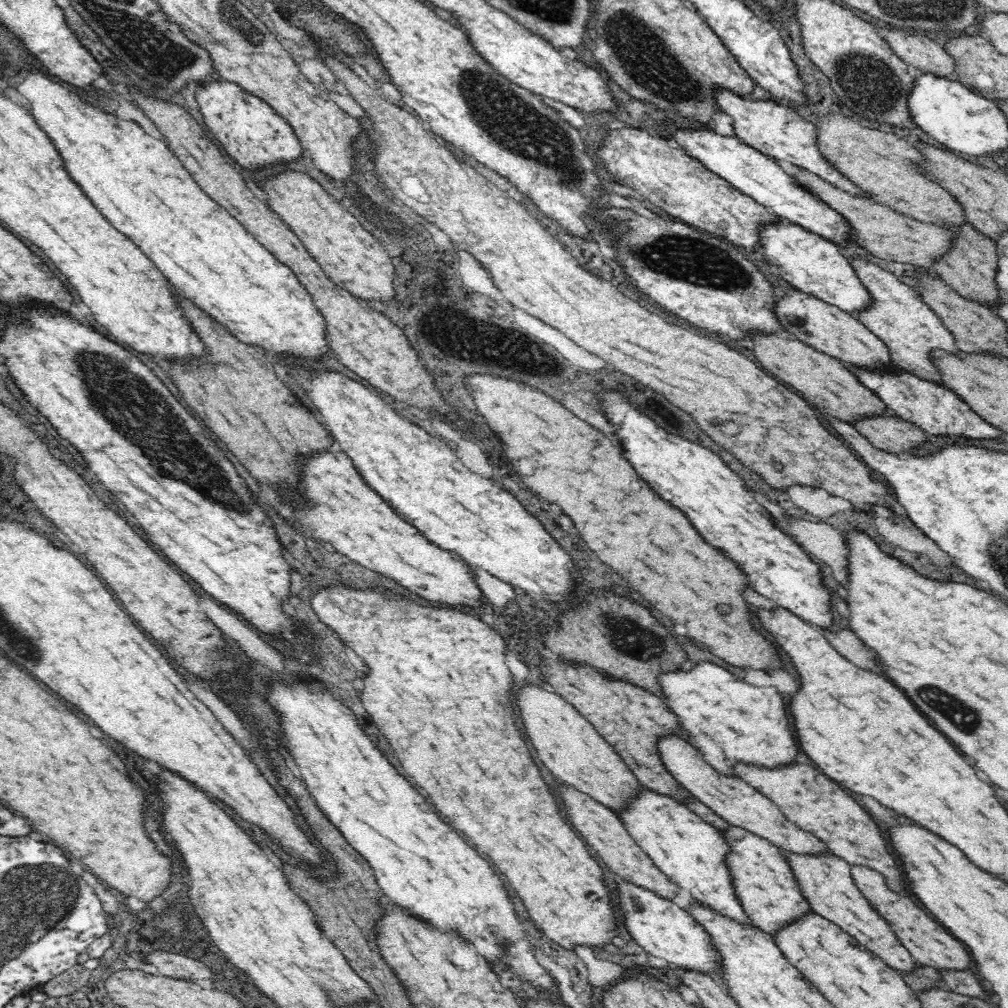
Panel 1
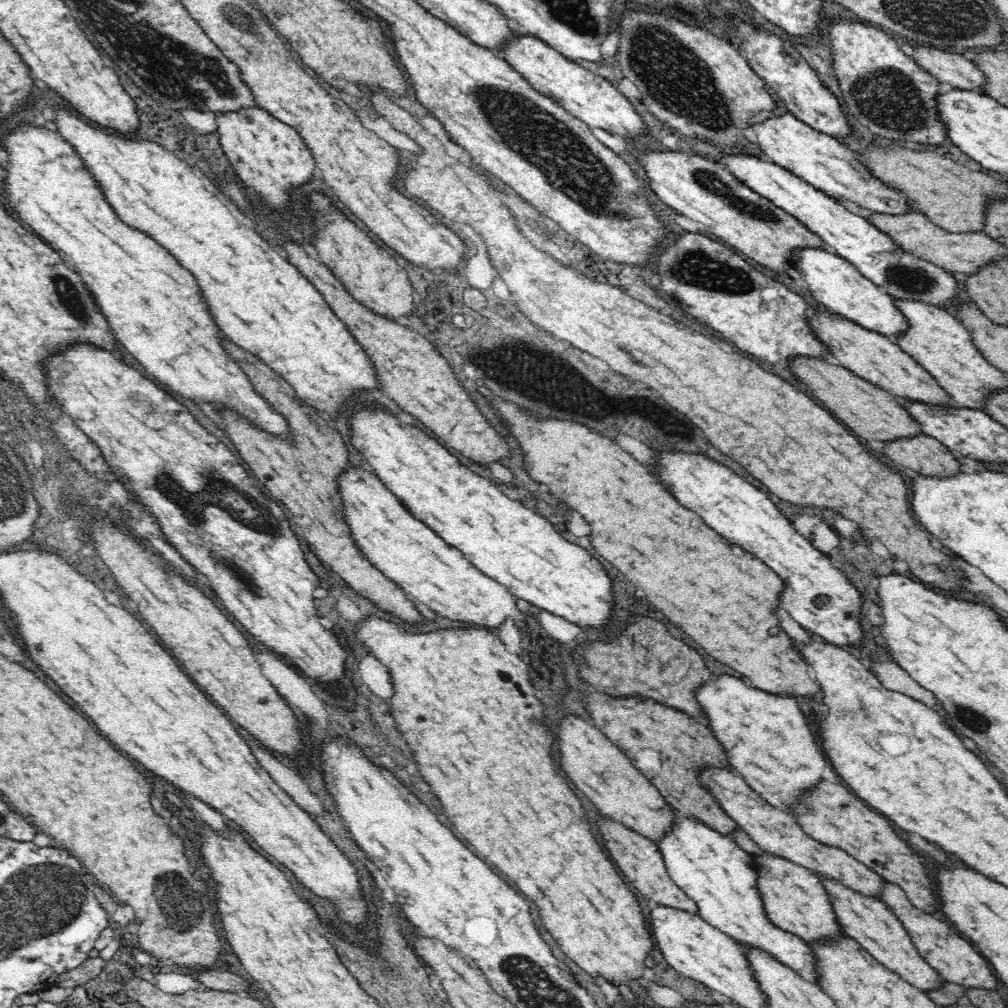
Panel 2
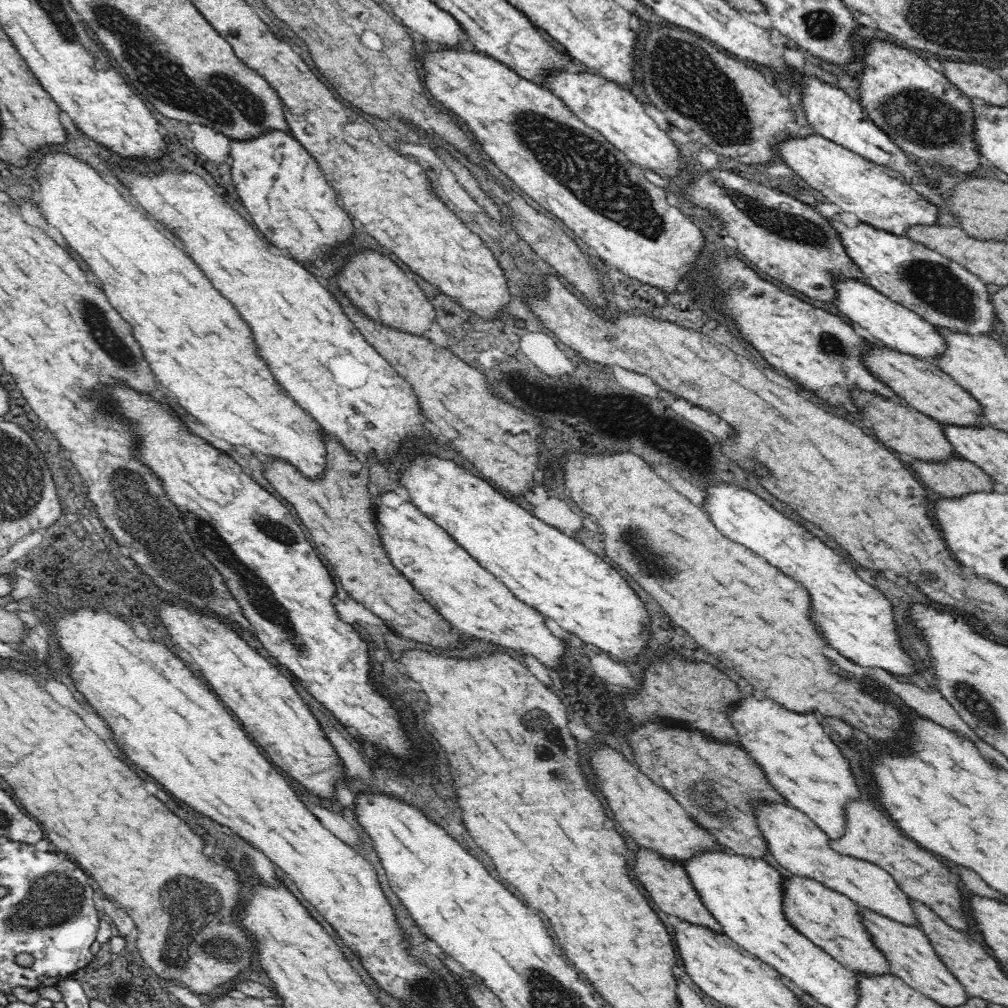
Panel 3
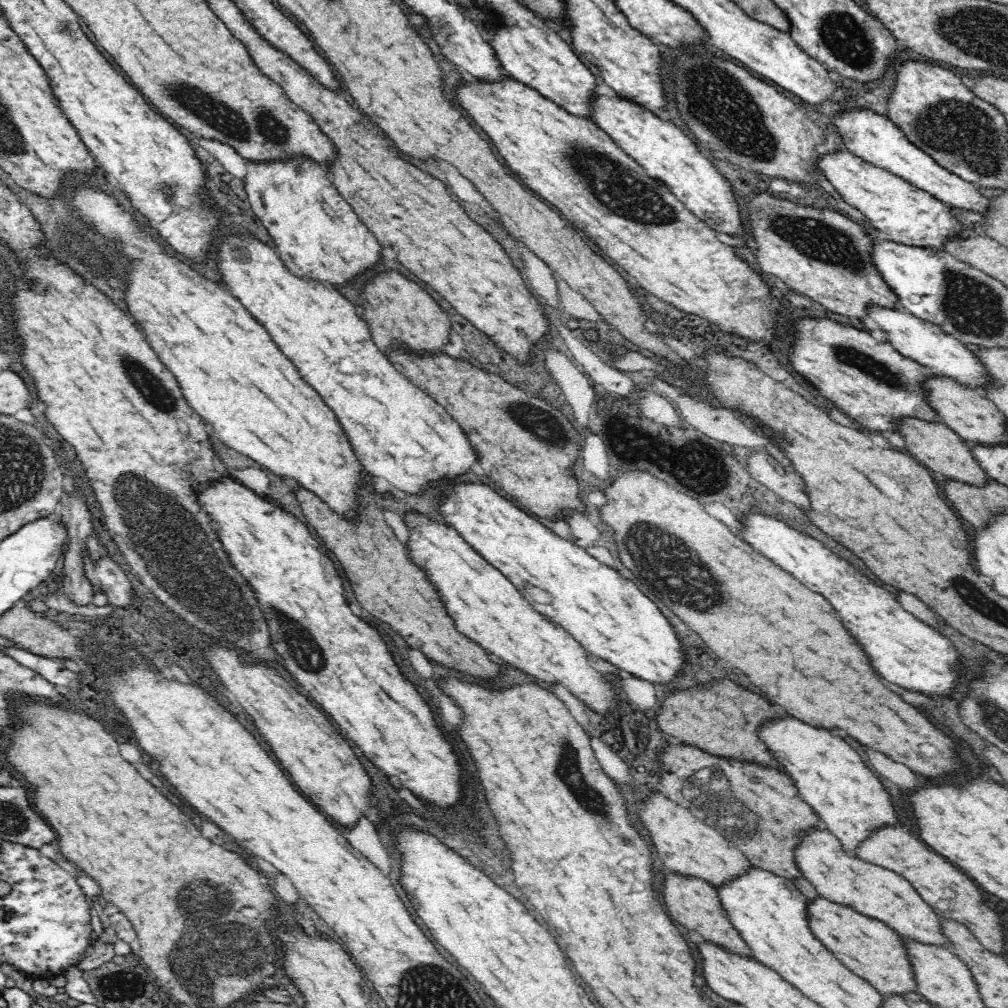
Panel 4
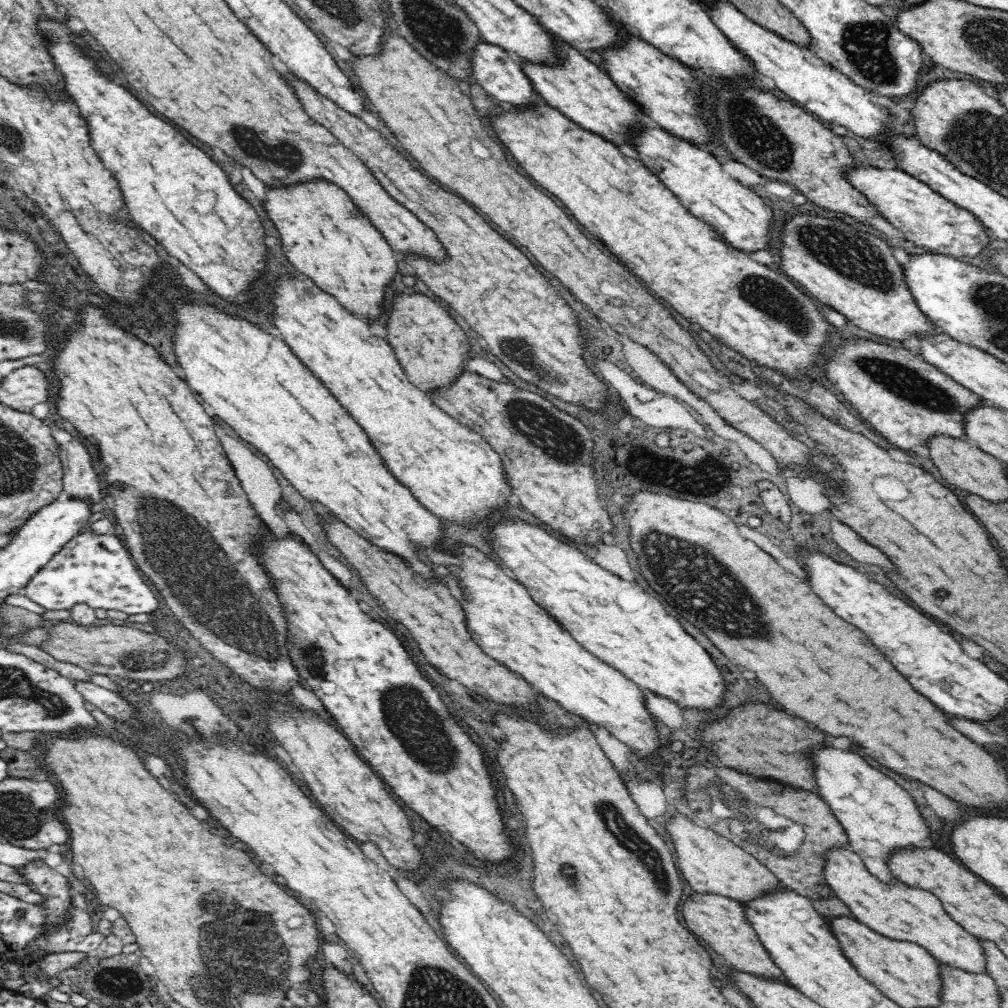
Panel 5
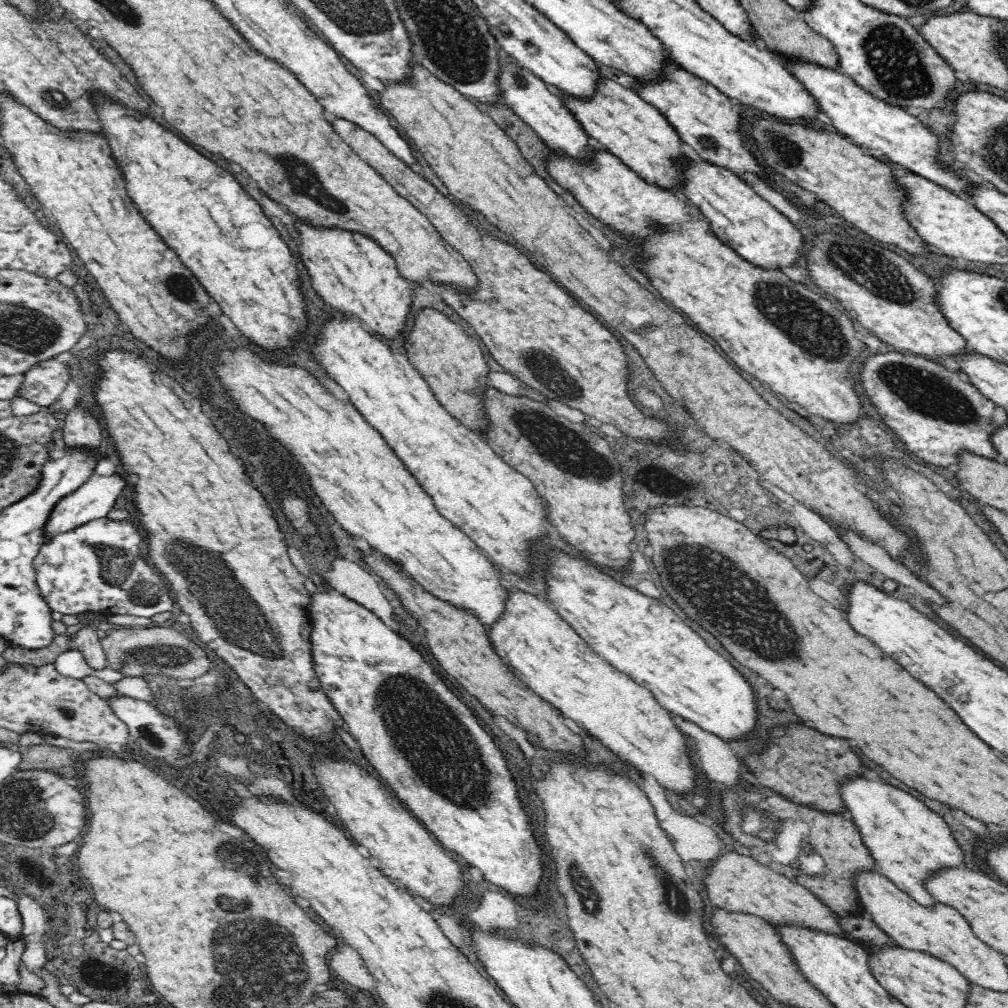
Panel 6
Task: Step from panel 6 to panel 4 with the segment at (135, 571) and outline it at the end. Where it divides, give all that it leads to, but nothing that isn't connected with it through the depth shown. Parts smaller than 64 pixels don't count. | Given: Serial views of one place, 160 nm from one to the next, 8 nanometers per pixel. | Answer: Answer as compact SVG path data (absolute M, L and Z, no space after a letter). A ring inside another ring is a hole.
M107 557L102 558L94 567L92 560L85 558L84 570L86 577L95 590L104 590L108 596L108 604L128 608L132 604L132 598L136 596L130 580L122 571L122 568Z

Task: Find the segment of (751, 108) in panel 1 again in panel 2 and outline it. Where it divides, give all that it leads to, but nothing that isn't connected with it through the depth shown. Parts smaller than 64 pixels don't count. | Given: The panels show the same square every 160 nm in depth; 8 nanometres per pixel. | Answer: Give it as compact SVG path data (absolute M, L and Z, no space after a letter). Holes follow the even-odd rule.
M790 111L750 123L750 126L756 133L756 144L762 150L763 157L779 164L828 196L846 198L871 212L910 213L906 197L892 187L884 185L880 179L872 177L872 173L860 161L856 161L854 153L848 147L838 143L833 136L814 130Z

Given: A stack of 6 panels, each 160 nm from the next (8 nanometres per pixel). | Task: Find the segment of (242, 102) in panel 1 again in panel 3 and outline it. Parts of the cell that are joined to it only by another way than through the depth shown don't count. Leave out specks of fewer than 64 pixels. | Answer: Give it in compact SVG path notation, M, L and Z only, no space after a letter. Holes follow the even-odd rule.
M268 128L252 138L230 138L230 157L229 170L236 190L254 224L295 261L312 264L338 246L352 242L352 218L340 206L317 160L291 133Z

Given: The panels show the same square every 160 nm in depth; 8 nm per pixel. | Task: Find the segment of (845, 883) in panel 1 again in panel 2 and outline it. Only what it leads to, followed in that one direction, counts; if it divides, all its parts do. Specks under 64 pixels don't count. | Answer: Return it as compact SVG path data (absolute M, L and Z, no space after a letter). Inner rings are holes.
M819 872L815 874L824 885L832 911L835 912L835 920L846 935L857 940L876 960L899 974L918 990L934 990L942 986L944 978L920 957L904 925L879 898L852 890L835 878L823 876Z

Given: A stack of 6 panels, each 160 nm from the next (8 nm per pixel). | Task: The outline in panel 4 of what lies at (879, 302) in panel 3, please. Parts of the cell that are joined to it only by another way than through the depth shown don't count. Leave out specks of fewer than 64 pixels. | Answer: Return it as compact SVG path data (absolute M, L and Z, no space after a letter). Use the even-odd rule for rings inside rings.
M871 304L867 307L866 318L868 317L884 331L887 337L886 342L890 343L900 354L932 370L934 375L948 376L974 389L984 386L987 371L979 358L968 349L965 343L944 332L940 326L924 321L903 308L888 309L878 307L878 304Z

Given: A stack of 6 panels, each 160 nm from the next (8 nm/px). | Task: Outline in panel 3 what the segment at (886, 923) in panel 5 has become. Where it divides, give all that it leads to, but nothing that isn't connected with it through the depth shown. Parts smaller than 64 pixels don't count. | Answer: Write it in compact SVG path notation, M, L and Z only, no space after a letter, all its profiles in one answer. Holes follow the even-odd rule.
M773 800L750 801L753 806L754 821L764 835L769 852L786 870L790 870L791 874L813 878L824 886L845 894L859 906L869 908L906 926L918 927L918 920L908 901L909 896L898 887L888 871L876 863L832 850L829 846L829 836L796 808L783 803L774 803Z

